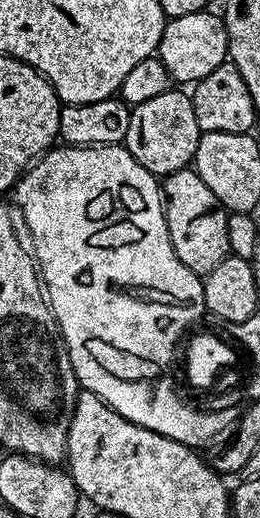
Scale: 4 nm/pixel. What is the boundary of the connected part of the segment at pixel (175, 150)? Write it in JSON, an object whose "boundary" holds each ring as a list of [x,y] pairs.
{"boundary":[[[172,90],[131,108],[129,134],[125,134],[123,144],[129,154],[133,154],[133,158],[145,166],[145,170],[162,178],[182,168],[192,167],[200,135],[190,95],[183,90]]]}

